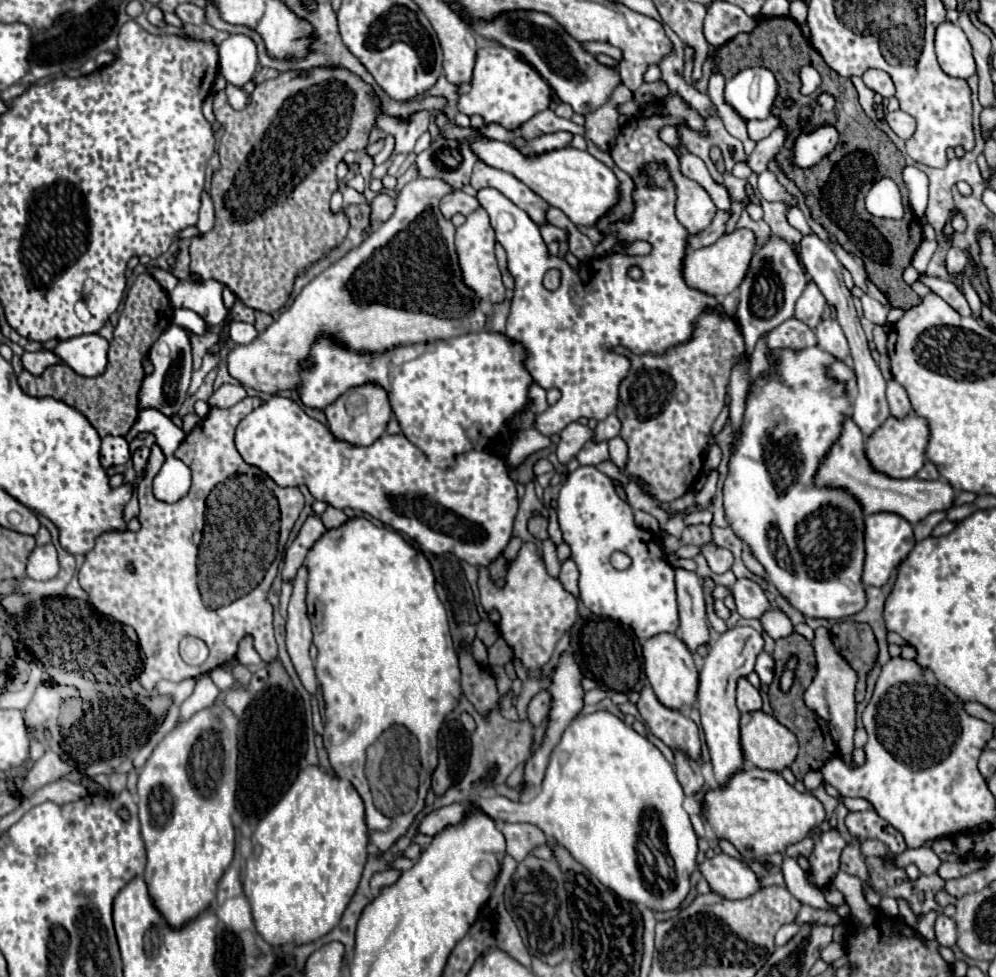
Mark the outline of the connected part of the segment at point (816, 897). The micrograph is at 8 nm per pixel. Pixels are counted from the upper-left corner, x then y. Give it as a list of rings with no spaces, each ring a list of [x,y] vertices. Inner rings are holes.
[[[785,858],[785,862],[783,862],[783,876],[785,876],[785,882],[787,882],[787,890],[789,890],[799,902],[809,904],[809,906],[813,906],[813,908],[821,908],[821,910],[835,910],[840,917],[850,915],[850,908],[846,903],[837,907],[831,906],[831,904],[823,898],[823,894],[819,892],[819,888],[807,882],[807,876],[805,876],[805,872],[801,870],[801,866],[797,864],[797,860]]]

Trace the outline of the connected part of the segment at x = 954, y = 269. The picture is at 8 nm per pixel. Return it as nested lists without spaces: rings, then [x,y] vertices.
[[[952,247],[947,253],[946,266],[951,275],[956,275],[962,271],[967,263],[966,255],[958,248]]]

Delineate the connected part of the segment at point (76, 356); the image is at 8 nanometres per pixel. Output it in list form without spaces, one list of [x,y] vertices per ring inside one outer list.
[[[83,334],[61,342],[55,354],[65,360],[79,376],[93,378],[99,376],[107,366],[109,342],[99,334]]]

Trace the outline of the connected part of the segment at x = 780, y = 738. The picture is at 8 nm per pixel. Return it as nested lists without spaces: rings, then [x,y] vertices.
[[[763,710],[741,714],[741,744],[747,762],[763,770],[781,772],[797,756],[795,734]]]

